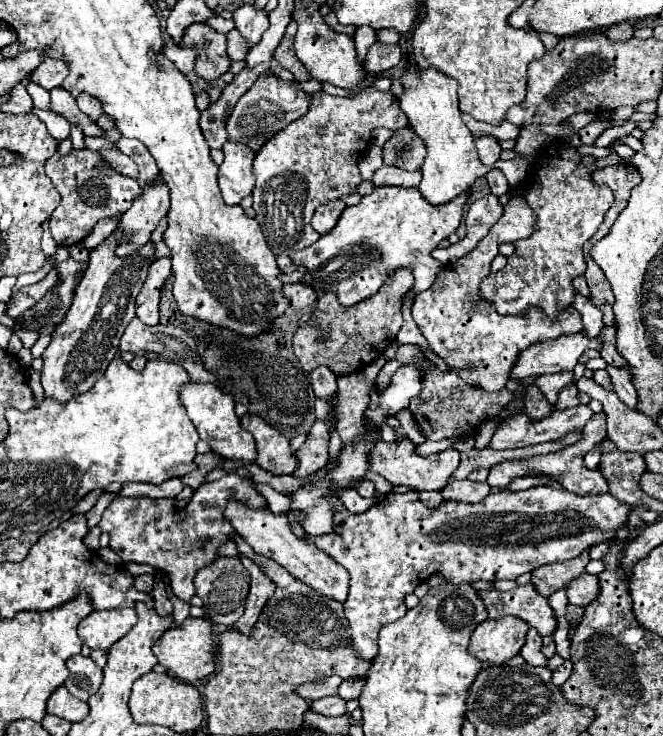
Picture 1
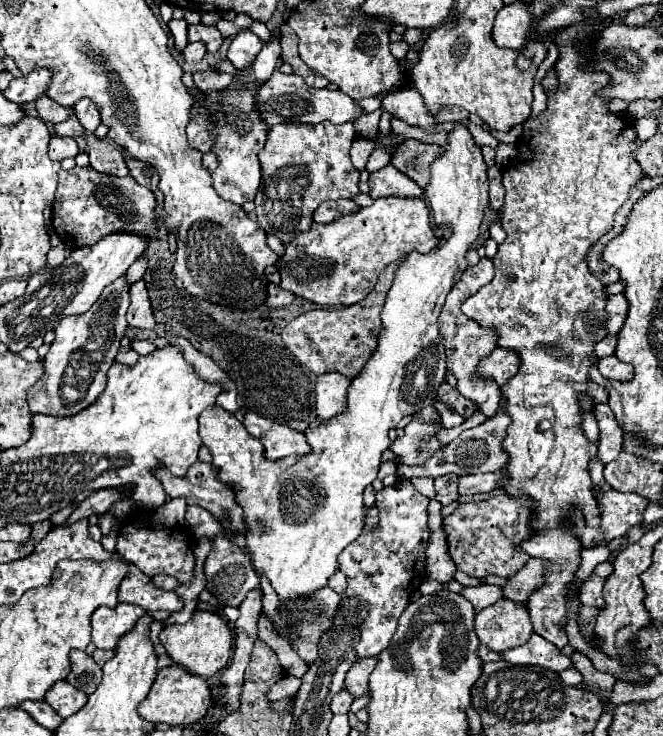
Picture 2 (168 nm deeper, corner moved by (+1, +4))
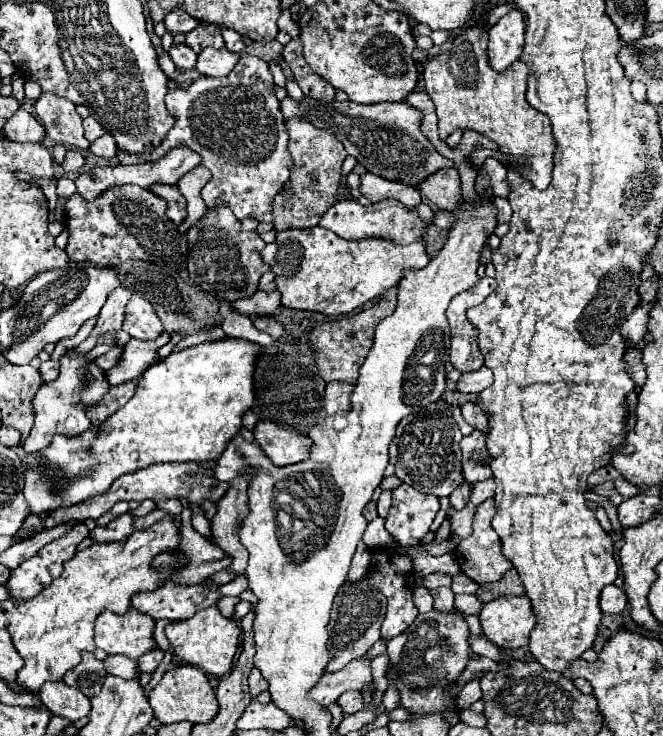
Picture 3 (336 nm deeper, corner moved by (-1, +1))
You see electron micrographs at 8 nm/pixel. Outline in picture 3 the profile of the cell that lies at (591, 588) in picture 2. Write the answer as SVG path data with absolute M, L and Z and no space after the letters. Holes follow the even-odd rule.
M607 585L601 591L601 609L605 615L617 615L625 609L625 605L627 605L627 597L621 587Z

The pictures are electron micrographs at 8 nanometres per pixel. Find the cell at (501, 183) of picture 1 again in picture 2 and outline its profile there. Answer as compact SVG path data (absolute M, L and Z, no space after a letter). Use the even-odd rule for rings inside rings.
M491 166L489 168L489 202L491 202L491 210L499 210L503 206L503 198L505 198L505 188L501 184L501 168L499 166Z

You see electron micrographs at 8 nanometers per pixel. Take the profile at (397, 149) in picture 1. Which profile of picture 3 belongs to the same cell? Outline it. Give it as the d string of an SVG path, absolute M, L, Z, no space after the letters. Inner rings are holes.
M455 167L441 169L435 175L431 175L427 181L421 183L419 191L439 209L451 211L457 209L457 205L461 205L461 181L457 177Z

